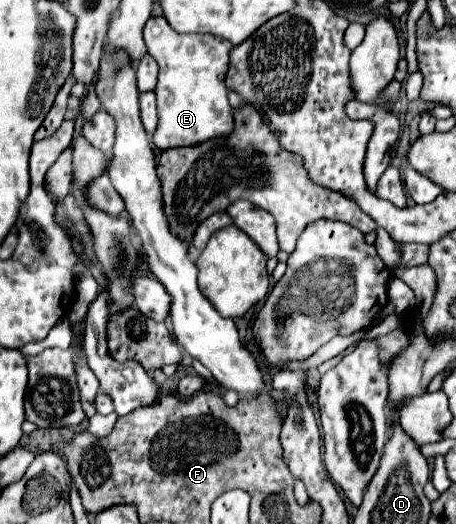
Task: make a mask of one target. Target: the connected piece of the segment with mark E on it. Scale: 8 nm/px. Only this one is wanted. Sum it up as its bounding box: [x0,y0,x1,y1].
[143,17,233,151]

